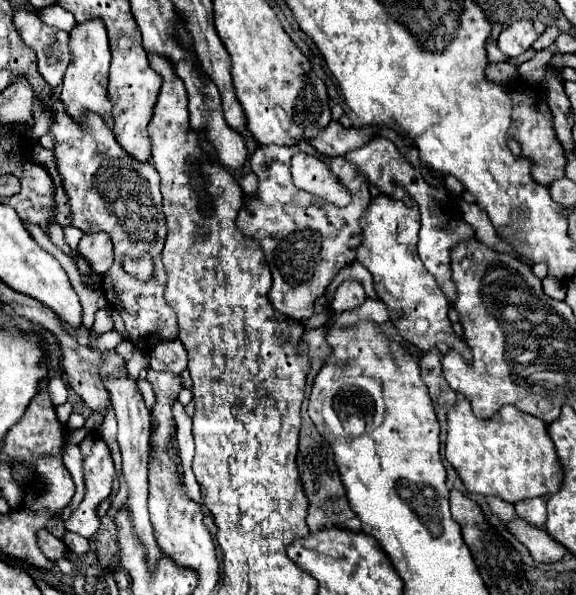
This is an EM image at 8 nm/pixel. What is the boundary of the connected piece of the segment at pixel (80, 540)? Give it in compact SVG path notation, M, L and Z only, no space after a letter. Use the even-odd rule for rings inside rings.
M68 530L65 531L63 541L70 551L77 553L78 555L83 555L89 550L89 542L86 538Z

